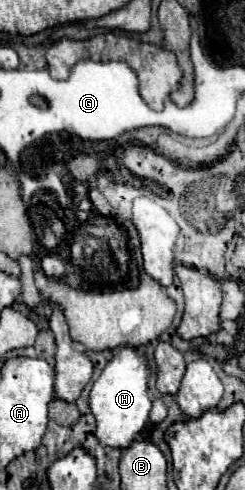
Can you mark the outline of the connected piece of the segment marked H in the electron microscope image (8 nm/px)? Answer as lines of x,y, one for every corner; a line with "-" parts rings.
123,347
113,351
113,359
105,365
89,393
89,409
95,417
95,437
103,447
125,449
131,445
133,437
145,427
151,411
147,379
147,359
139,349

